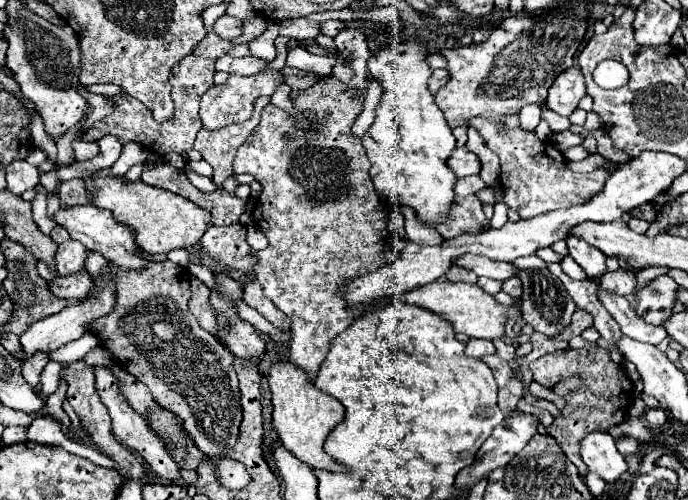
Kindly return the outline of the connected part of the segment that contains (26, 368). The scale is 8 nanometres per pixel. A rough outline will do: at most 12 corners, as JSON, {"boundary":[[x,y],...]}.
{"boundary":[[35,355],[23,365],[23,377],[33,389],[39,385],[39,375],[47,365],[47,355]]}

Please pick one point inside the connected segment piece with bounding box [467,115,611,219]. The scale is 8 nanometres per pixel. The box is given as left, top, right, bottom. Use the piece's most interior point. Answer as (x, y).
(535, 176)

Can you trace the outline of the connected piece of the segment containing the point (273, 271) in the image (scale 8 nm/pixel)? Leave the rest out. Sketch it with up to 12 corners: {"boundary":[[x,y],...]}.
{"boundary":[[327,77],[267,105],[233,173],[263,187],[253,251],[315,377],[353,323],[337,289],[387,265],[388,212]]}

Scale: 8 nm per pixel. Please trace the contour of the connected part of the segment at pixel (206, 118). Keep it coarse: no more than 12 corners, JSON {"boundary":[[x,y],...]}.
{"boundary":[[277,69],[229,75],[201,97],[207,129],[251,117],[253,101],[273,95],[285,77]]}

